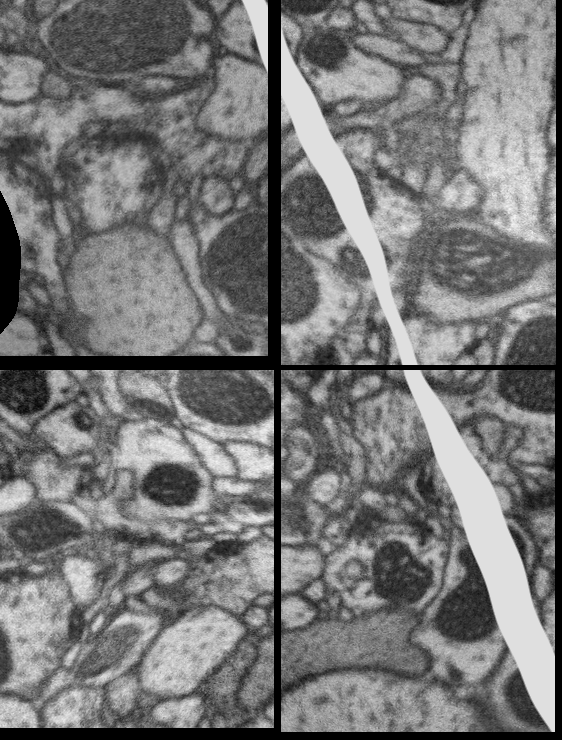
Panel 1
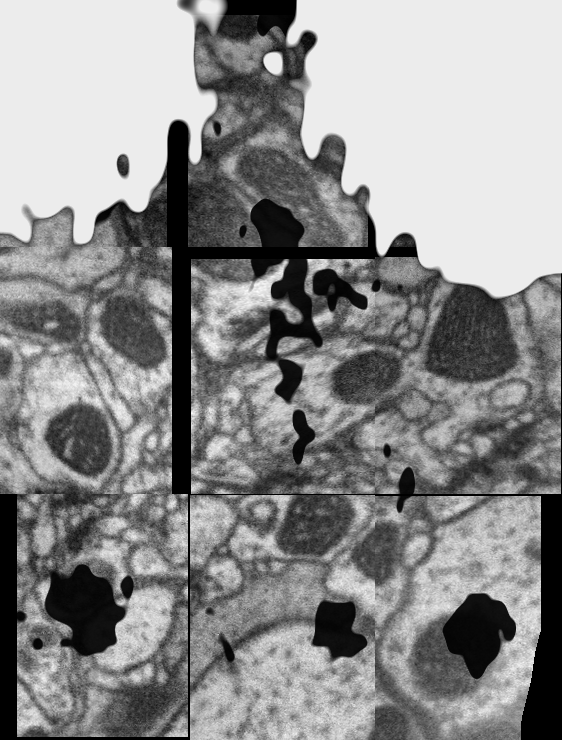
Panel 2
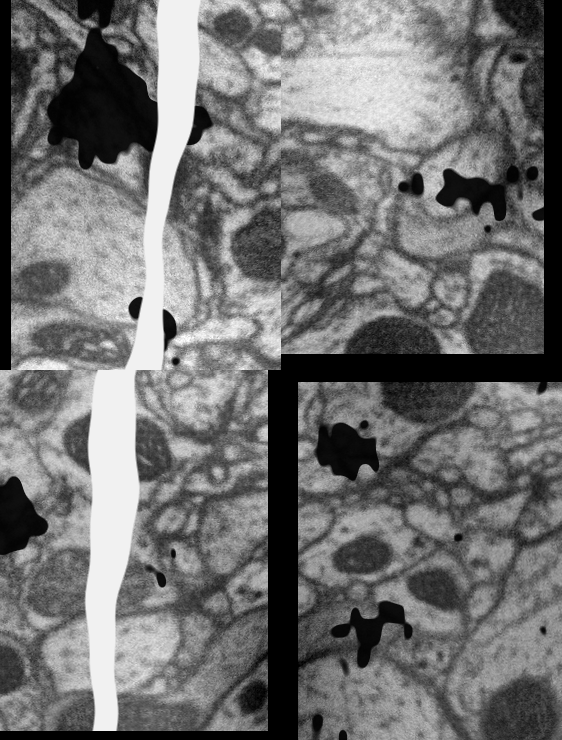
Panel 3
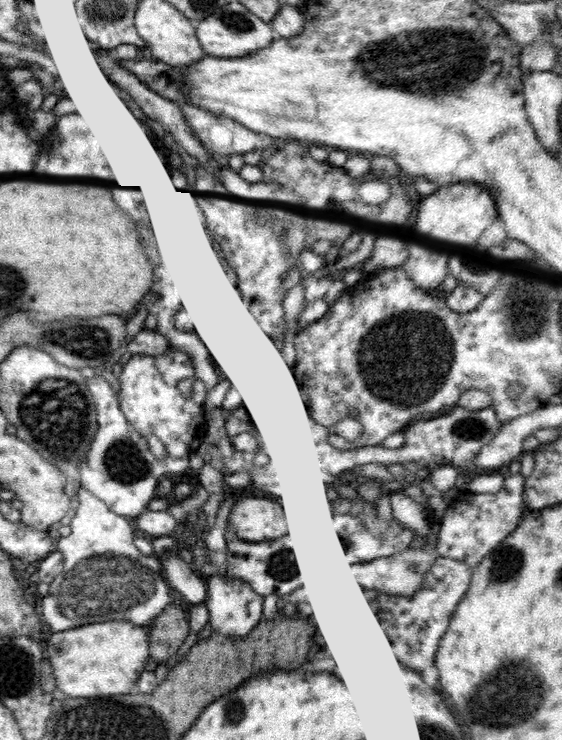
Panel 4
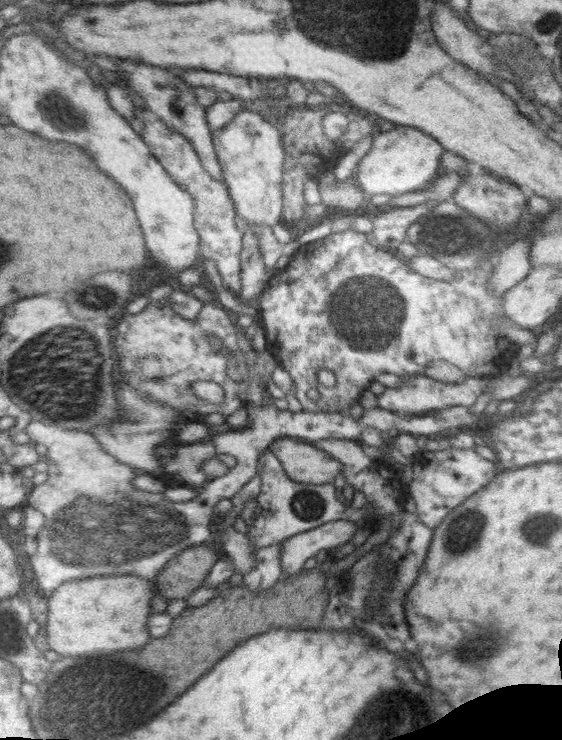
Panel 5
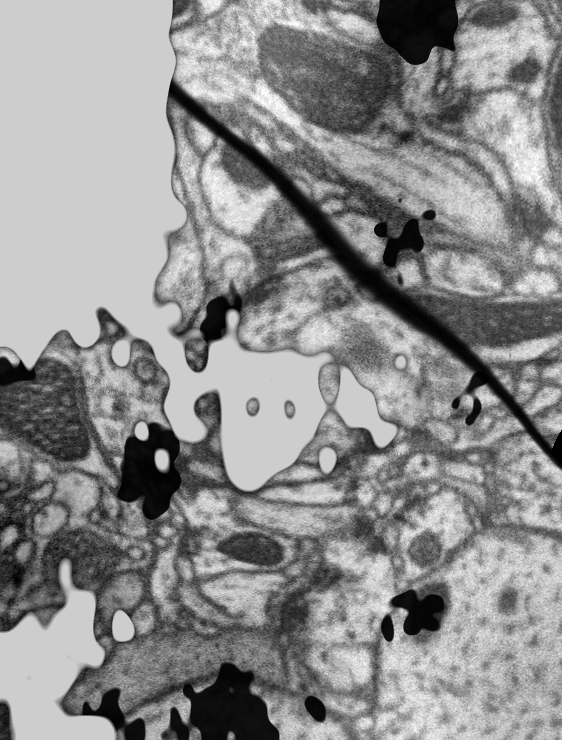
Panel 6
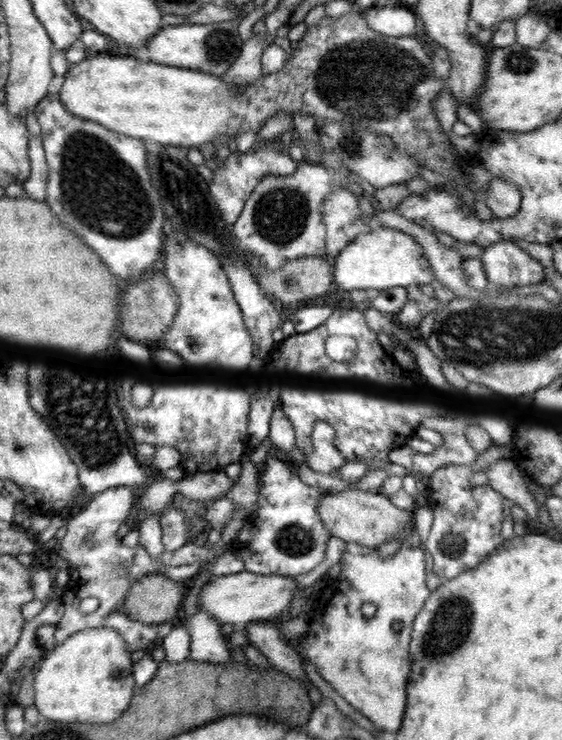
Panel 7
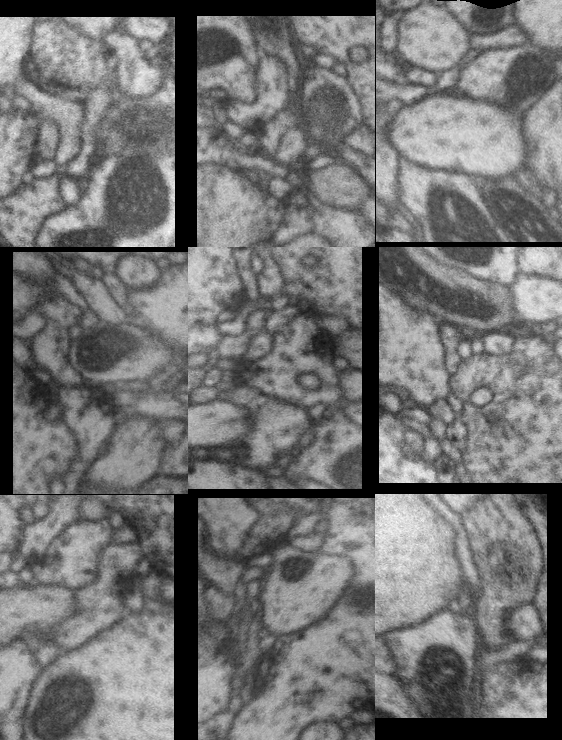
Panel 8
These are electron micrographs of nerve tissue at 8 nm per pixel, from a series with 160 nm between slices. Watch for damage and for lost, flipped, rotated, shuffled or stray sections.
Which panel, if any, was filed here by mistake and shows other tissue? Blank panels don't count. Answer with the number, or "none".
none

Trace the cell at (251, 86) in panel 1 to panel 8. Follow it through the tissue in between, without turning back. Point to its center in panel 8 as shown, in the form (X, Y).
(427, 38)

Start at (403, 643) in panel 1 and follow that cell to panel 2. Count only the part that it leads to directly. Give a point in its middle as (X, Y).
(137, 719)

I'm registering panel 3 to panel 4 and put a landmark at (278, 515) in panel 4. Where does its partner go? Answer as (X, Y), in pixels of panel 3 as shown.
(333, 516)

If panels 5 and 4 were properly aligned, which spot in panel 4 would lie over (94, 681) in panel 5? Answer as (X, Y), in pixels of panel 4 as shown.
(82, 728)

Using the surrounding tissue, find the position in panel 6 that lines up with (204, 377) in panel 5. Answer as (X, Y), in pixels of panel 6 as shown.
(147, 415)

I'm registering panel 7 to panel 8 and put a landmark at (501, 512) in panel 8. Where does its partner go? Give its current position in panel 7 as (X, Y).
(153, 266)

